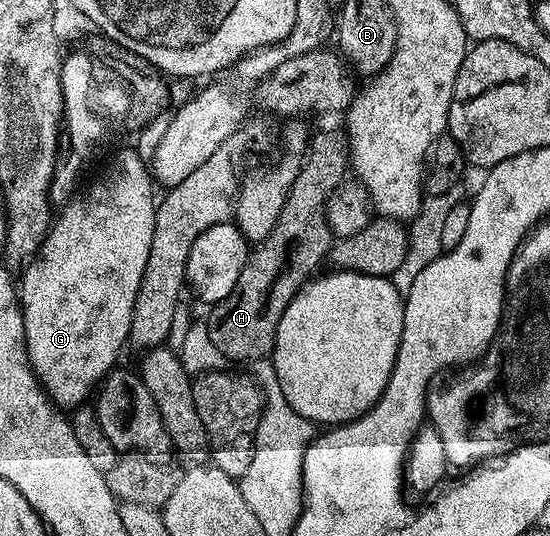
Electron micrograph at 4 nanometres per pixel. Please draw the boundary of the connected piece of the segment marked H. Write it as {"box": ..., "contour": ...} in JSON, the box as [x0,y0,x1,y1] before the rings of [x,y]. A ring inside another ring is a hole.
{"box":[205,131,350,362],"contour":[[[345,131],[318,132],[309,137],[308,151],[298,167],[296,182],[290,187],[284,210],[280,210],[280,218],[272,234],[246,257],[245,264],[237,269],[232,291],[225,293],[209,309],[210,317],[205,317],[212,345],[223,353],[227,361],[257,362],[273,353],[276,330],[288,302],[292,302],[303,284],[319,271],[317,268],[322,260],[324,264],[330,255],[332,233],[326,217],[326,203],[342,181],[347,179],[350,167]],[[290,244],[306,245],[290,248]]]}

